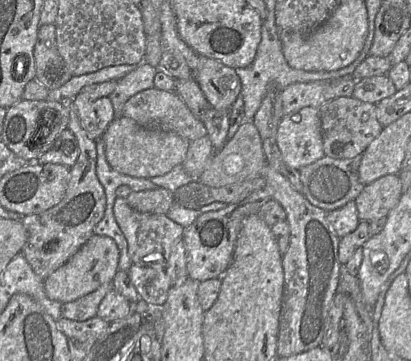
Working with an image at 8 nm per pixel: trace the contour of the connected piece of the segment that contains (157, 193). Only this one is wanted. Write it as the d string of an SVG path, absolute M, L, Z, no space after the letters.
M164 187L132 191L125 200L134 210L152 214L166 214L175 203L173 192Z

